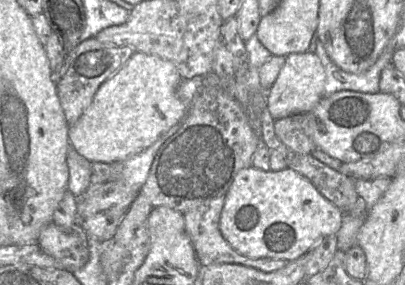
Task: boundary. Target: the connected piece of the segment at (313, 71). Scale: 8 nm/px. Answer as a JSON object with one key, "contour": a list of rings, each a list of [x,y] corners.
{"contour":[[[291,53],[285,56],[285,63],[266,94],[267,107],[273,119],[310,112],[324,97],[325,79],[325,70],[315,53]]]}

